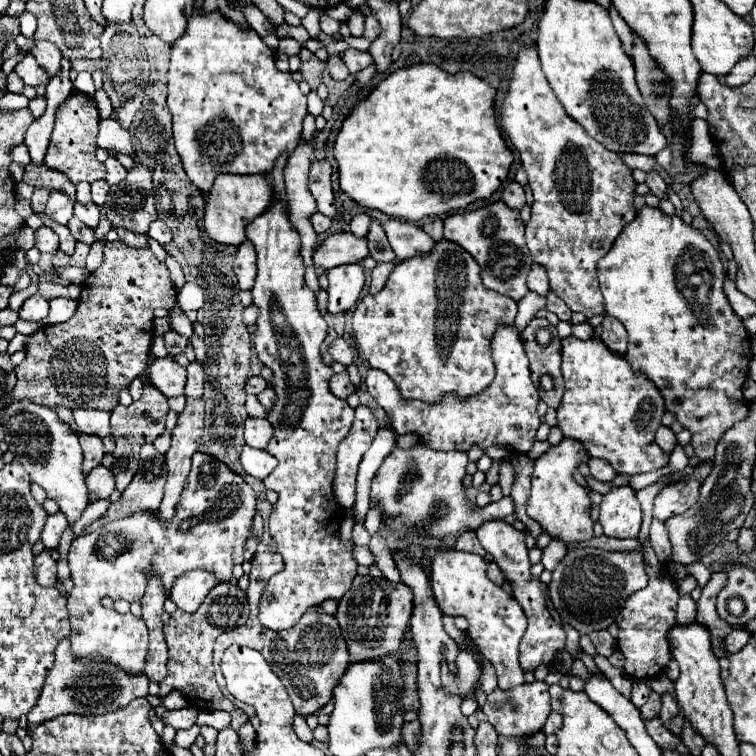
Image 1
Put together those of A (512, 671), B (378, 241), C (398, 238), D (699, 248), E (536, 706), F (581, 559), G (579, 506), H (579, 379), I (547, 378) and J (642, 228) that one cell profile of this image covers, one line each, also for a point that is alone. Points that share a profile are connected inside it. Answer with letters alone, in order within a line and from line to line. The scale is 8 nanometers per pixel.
A
B
C
D J
E
F
G
H
I

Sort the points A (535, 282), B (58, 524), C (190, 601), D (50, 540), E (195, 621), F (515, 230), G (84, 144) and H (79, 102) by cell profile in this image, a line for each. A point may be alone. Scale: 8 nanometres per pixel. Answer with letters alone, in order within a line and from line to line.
A
B D
C
E
F
G H

